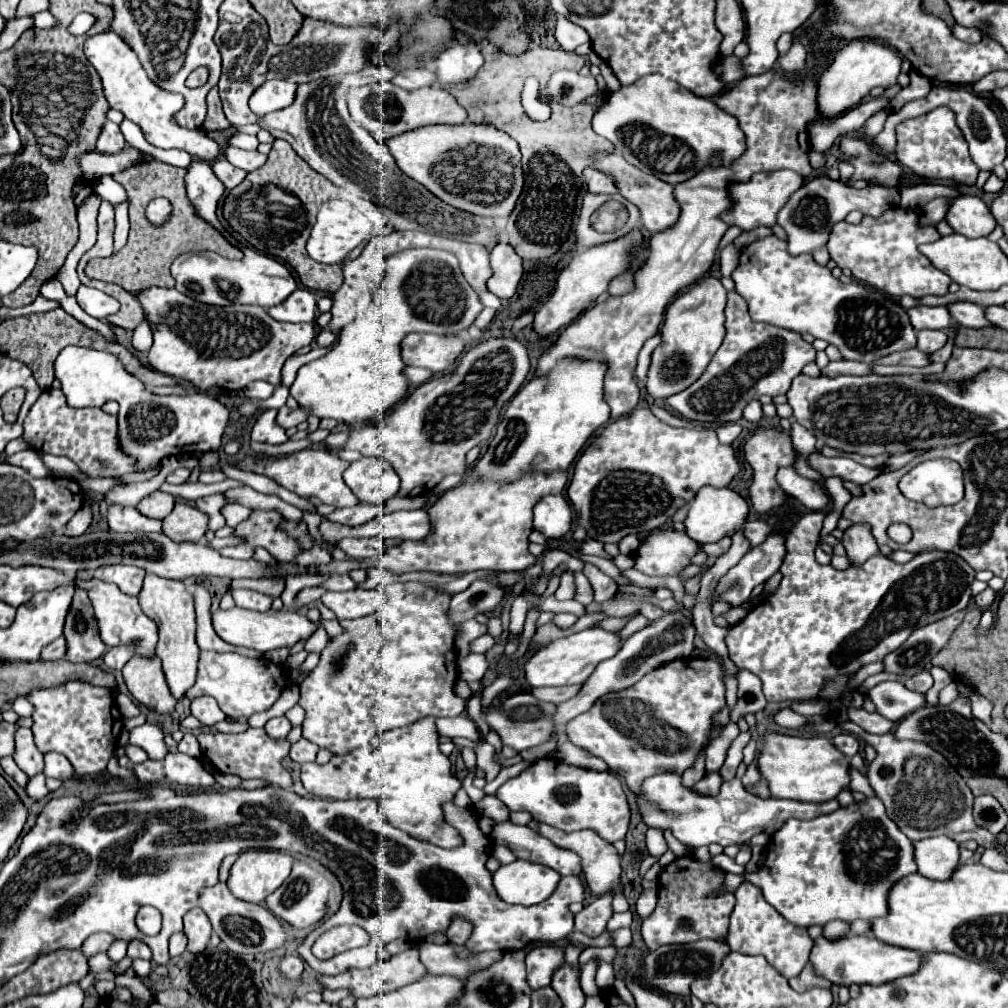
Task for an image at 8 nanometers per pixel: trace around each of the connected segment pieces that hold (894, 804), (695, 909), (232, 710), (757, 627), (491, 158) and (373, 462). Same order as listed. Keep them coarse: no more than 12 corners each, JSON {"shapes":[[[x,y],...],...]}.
{"shapes":[[[840,726],[876,750],[868,782],[910,840],[996,846],[932,748]],[[676,858],[658,878],[641,924],[652,952],[724,938],[734,894],[712,862]],[[200,652],[186,698],[226,716],[268,710],[290,670],[238,652]],[[824,510],[786,536],[778,590],[726,636],[768,702],[964,610],[958,554],[814,560]],[[430,124],[388,140],[450,206],[508,218],[524,178],[494,126]],[[360,458],[344,472],[368,504],[398,496],[400,478],[382,458]]]}

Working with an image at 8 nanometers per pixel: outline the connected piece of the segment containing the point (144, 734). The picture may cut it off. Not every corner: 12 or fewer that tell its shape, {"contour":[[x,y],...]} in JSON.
{"contour":[[152,724],[132,728],[130,744],[152,760],[168,754],[164,732]]}

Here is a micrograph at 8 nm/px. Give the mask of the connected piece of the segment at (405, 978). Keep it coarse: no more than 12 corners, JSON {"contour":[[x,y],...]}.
{"contour":[[418,948],[380,960],[366,970],[322,976],[330,988],[376,996],[426,974]]}

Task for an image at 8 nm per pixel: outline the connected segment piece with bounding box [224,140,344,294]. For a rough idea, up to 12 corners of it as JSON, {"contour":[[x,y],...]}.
{"contour":[[274,140],[226,196],[224,220],[306,288],[334,294],[340,268],[306,252],[336,186]]}

